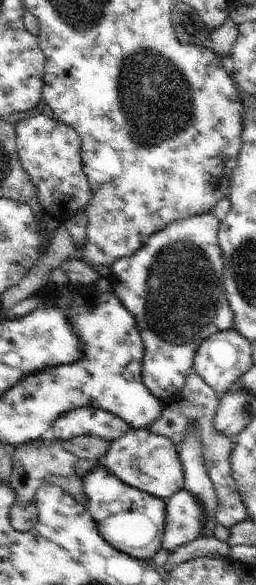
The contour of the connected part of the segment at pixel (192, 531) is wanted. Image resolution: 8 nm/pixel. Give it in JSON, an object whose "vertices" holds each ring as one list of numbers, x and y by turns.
{"vertices":[[182,488,174,493,166,503,166,525,164,525,164,537,162,537,161,548,173,553,177,547,180,547,200,536,204,529,204,507,198,505,198,499]]}

